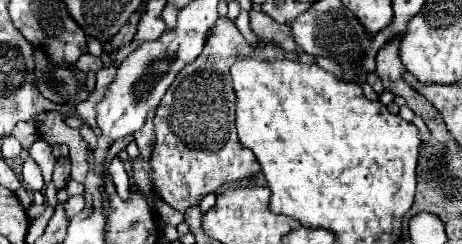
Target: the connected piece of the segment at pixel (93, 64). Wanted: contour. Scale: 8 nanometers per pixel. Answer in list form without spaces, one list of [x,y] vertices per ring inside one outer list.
[[[90,53],[82,55],[82,57],[76,61],[76,69],[78,69],[78,71],[82,71],[82,73],[88,73],[88,71],[96,73],[100,67],[102,67],[102,59],[100,59],[100,57],[98,57],[98,59],[94,59]]]

